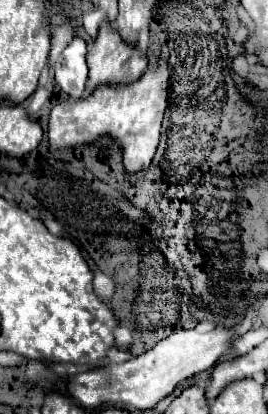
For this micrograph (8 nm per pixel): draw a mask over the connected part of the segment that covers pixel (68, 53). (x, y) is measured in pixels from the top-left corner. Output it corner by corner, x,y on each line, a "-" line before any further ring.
73,37
73,41
63,49
55,63
55,81
63,93
69,97
81,97
87,81
87,43
81,37

